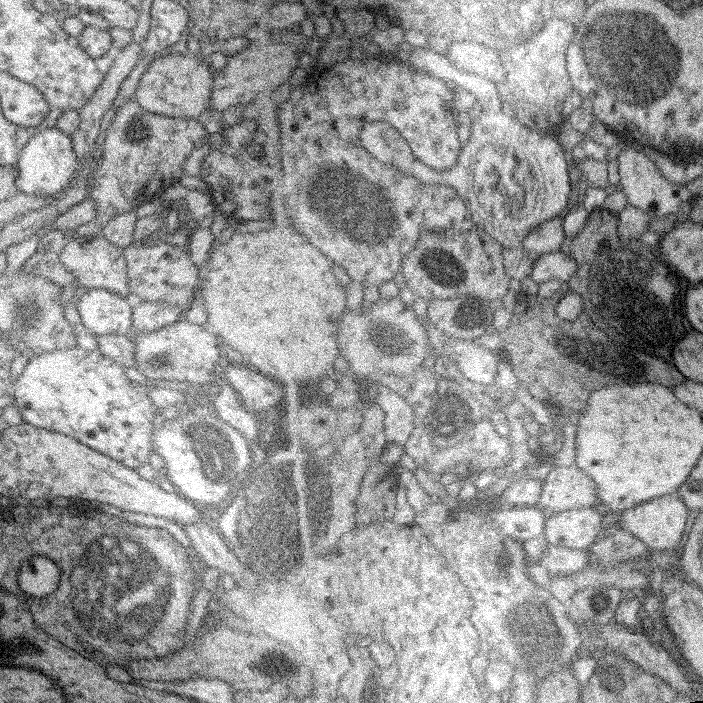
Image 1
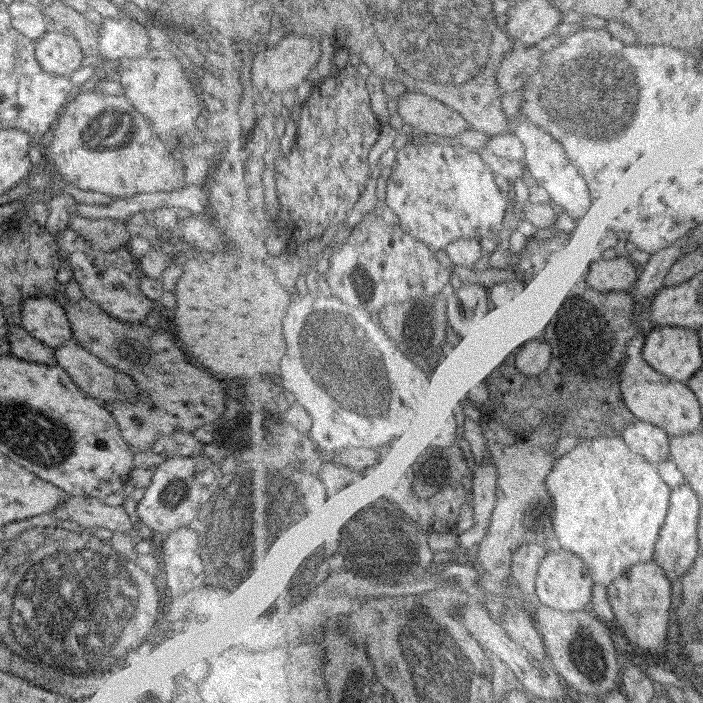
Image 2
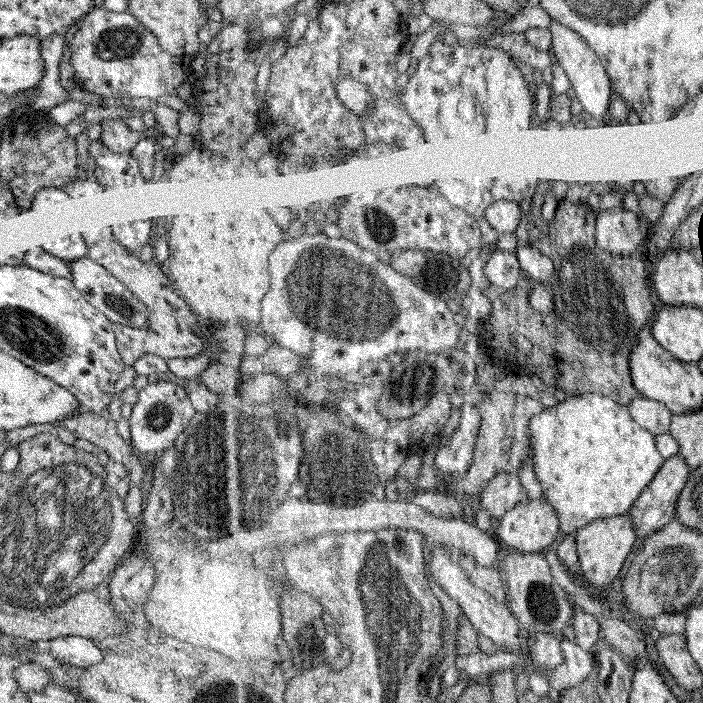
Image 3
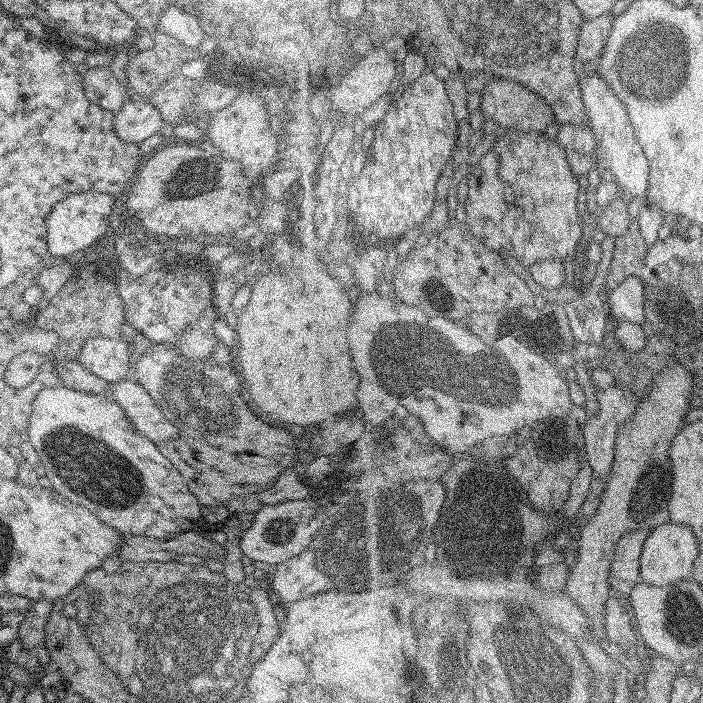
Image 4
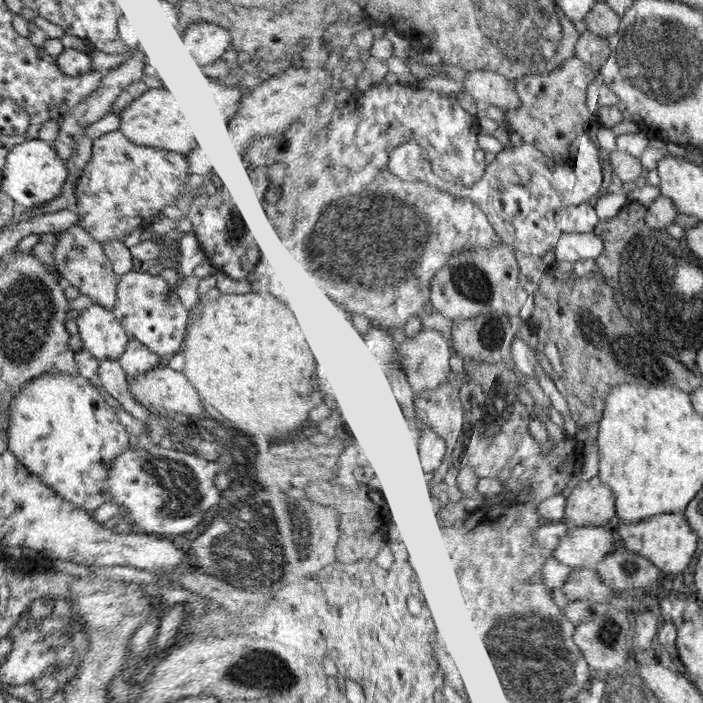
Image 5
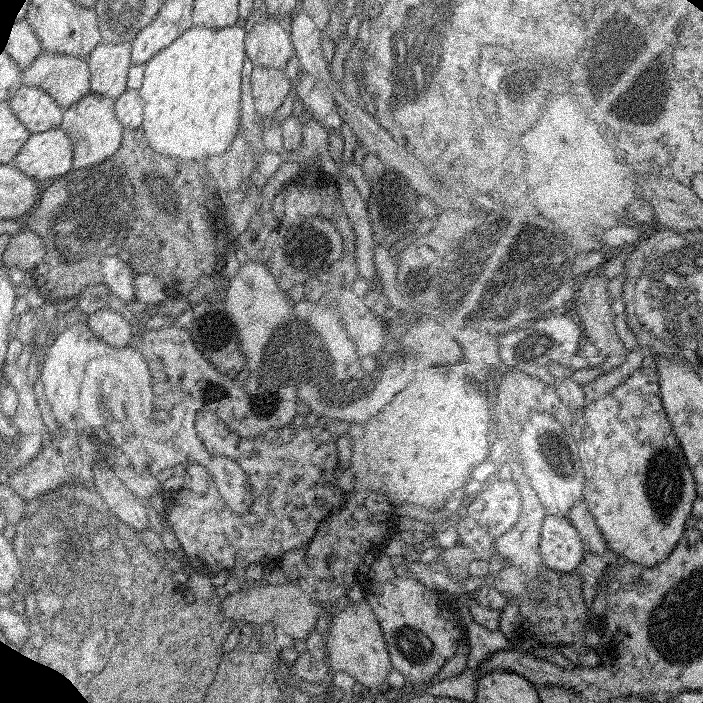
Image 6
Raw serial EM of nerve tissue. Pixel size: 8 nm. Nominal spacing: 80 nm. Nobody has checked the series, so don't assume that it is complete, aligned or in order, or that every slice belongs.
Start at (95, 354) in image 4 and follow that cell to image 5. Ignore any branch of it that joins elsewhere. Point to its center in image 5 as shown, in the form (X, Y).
(100, 331)

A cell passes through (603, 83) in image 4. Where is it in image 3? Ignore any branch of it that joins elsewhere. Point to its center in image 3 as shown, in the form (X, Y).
(587, 72)

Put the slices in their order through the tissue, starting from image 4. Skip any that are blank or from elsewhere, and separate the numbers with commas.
4, 2, 3, 6, 1, 5

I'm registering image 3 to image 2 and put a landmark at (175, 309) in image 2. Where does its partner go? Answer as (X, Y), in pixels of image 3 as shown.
(170, 230)

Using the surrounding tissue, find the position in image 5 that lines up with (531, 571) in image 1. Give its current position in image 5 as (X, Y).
(538, 590)

